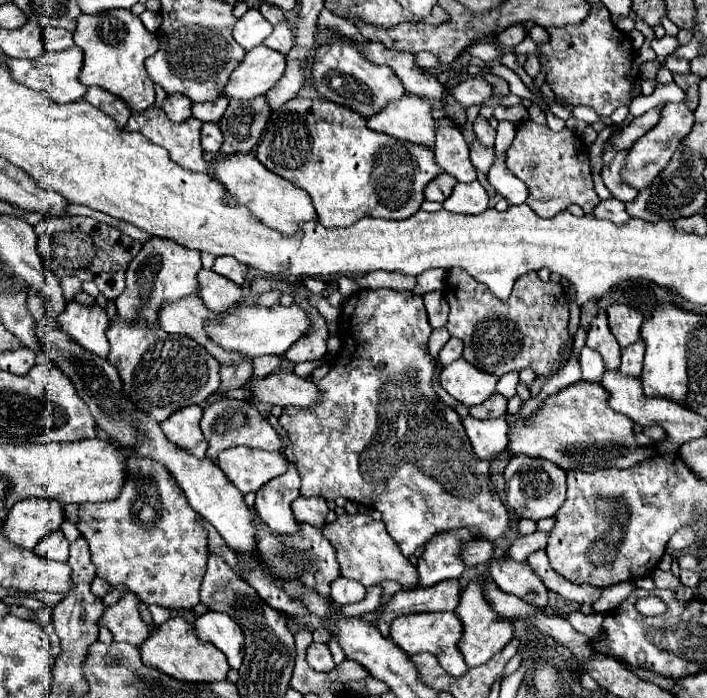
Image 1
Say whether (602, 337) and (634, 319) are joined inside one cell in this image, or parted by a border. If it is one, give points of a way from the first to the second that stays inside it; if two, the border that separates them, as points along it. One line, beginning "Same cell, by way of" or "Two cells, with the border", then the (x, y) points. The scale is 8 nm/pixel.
Two cells, with the border (604, 312), (607, 314), (608, 317), (609, 329), (611, 330), (611, 333), (613, 333), (615, 339), (619, 342), (619, 345), (622, 348)

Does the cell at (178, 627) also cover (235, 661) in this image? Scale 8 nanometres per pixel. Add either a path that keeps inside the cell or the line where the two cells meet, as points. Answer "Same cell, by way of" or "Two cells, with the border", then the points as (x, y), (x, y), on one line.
Two cells, with the border (194, 625), (196, 634), (201, 641), (211, 643), (211, 645), (214, 645), (225, 654), (230, 669)

